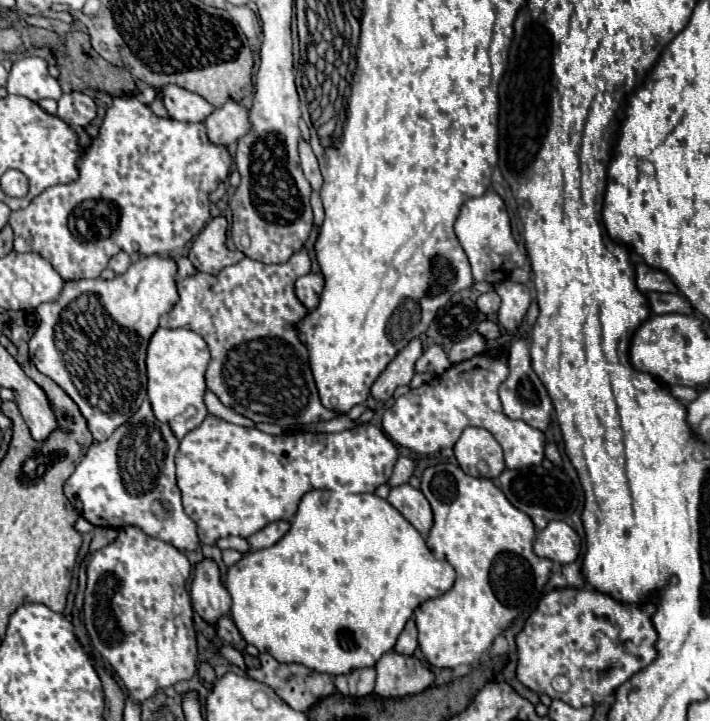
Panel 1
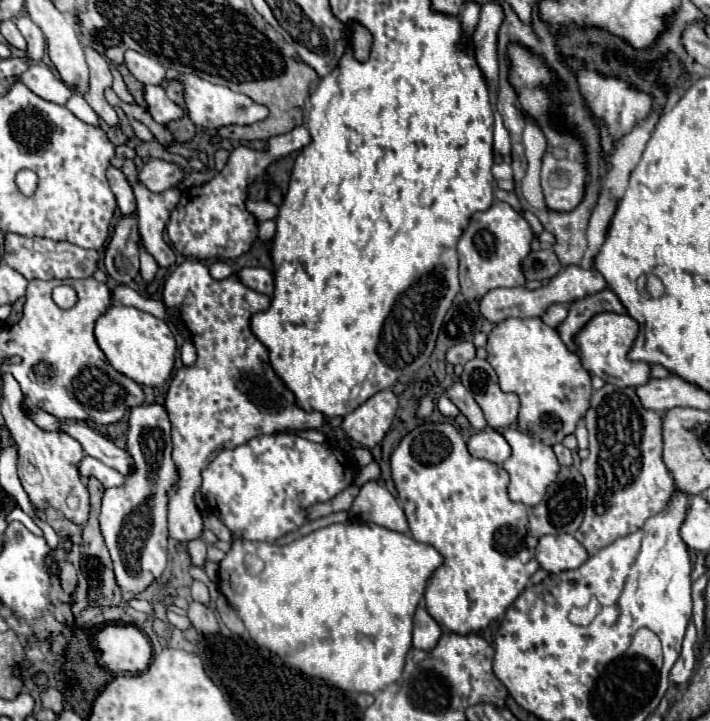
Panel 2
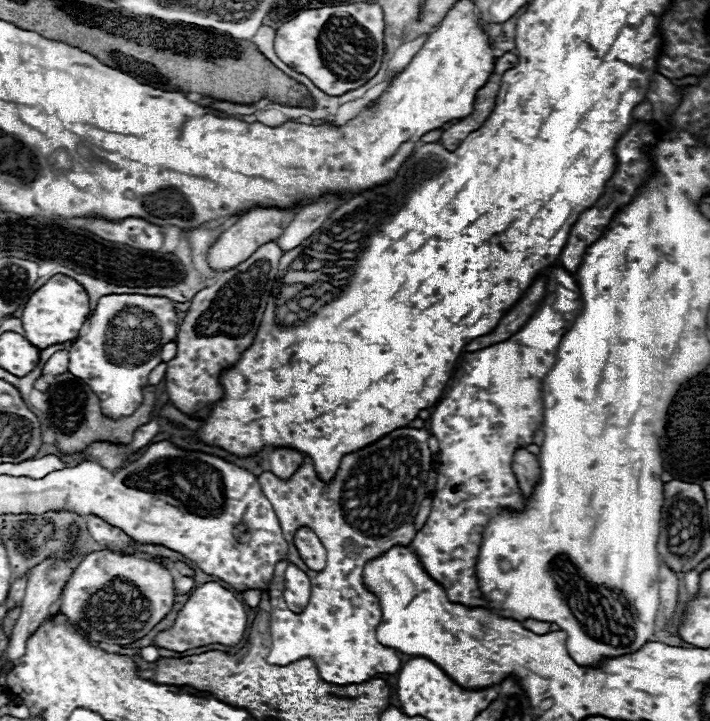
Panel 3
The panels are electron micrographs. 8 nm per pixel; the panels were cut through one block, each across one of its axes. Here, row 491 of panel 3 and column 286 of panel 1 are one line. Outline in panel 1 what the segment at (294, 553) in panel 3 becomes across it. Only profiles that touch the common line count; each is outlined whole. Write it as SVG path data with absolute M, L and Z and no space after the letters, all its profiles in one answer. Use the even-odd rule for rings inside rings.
M300 250L284 264L264 264L252 258L242 258L238 264L226 266L216 276L198 272L188 278L176 278L180 300L168 312L164 324L168 328L188 328L206 340L212 356L206 368L208 390L212 390L224 406L236 410L240 416L246 416L254 422L270 422L286 428L296 424L332 420L340 416L336 410L328 410L322 406L310 372L308 350L298 340L294 328L308 312L294 294L294 282L298 276L304 276L308 272L310 258L306 250Z

